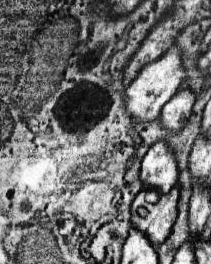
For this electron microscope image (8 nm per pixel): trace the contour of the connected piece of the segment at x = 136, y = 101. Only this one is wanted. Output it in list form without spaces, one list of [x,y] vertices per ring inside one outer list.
[[[174,44],[158,60],[142,66],[138,76],[130,82],[130,86],[126,88],[126,108],[128,108],[128,112],[142,122],[156,120],[160,116],[160,110],[164,108],[164,104],[178,92],[184,78],[186,78],[186,72],[184,72],[184,64],[182,64],[182,50]]]

